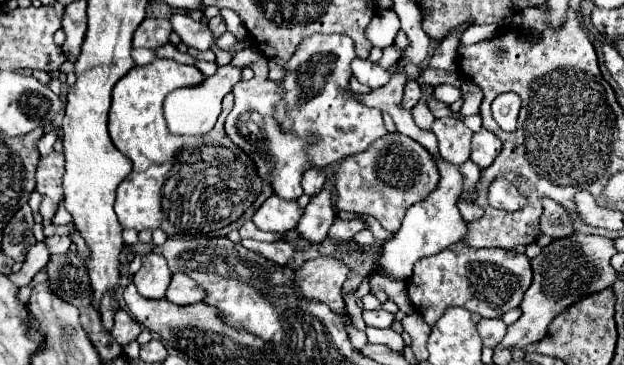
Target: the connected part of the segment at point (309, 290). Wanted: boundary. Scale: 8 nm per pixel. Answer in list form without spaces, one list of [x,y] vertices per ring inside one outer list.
[[[320,255],[318,259],[306,261],[296,271],[296,289],[314,301],[322,301],[336,309],[336,313],[346,315],[344,299],[340,287],[350,279],[350,267],[338,255]]]

